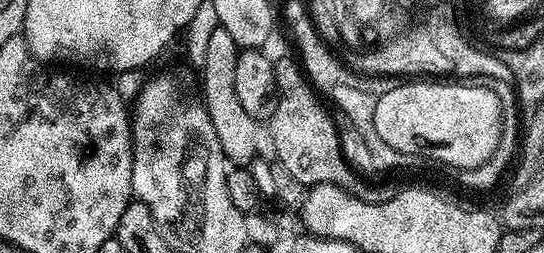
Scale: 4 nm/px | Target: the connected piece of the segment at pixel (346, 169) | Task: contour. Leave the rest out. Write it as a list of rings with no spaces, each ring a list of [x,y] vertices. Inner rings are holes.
[[[291,55],[282,58],[275,66],[276,89],[280,101],[271,120],[266,124],[266,132],[272,135],[275,159],[286,166],[294,174],[294,178],[305,186],[333,184],[354,194],[354,198],[362,198],[362,202],[390,202],[390,198],[394,198],[397,191],[393,185],[367,184],[348,165],[348,160],[340,149],[340,136],[336,133],[335,122],[332,121],[333,113],[324,109],[323,102],[319,100],[321,97],[310,83],[303,67]]]

